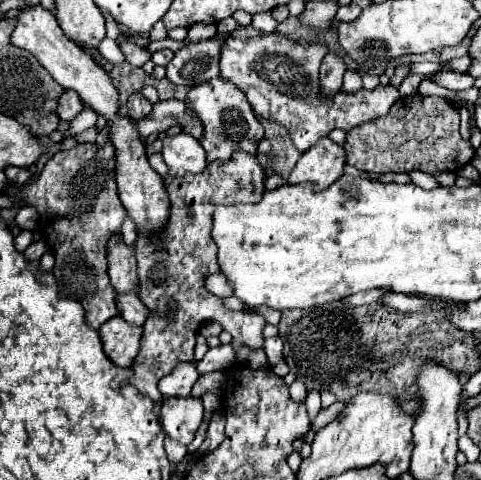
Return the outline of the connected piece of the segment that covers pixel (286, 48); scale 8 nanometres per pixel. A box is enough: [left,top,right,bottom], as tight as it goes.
[221,34,399,152]

